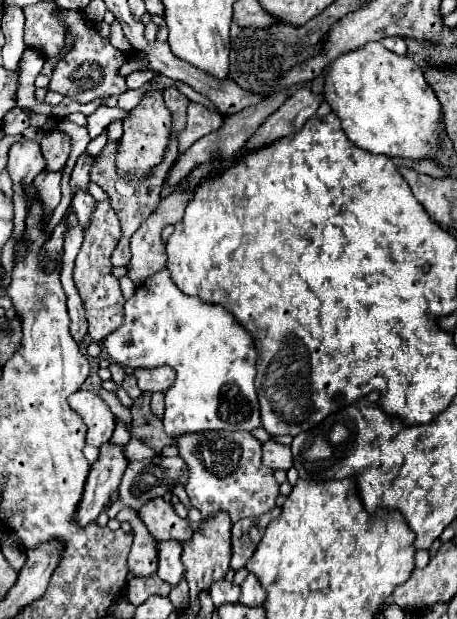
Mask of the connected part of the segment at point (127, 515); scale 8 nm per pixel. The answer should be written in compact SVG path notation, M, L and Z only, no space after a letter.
M125 507L119 511L117 519L129 521L133 527L133 533L135 533L135 539L133 539L133 545L131 545L131 551L127 557L129 571L139 577L147 577L147 575L155 573L157 571L157 543L149 535L149 531L145 529L145 525L137 517L137 513L133 509Z

